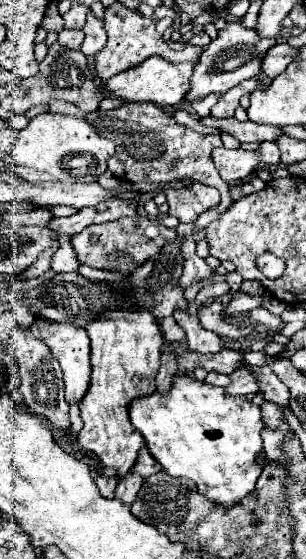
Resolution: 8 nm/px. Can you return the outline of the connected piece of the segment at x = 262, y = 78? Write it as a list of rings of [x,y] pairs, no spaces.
[[[258,75],[258,77],[252,77],[252,79],[248,79],[248,81],[242,81],[240,85],[236,85],[234,89],[230,89],[230,91],[226,91],[222,97],[220,97],[220,101],[212,107],[212,117],[216,117],[216,119],[228,119],[228,117],[232,117],[234,115],[234,109],[238,107],[238,103],[240,103],[240,97],[242,95],[246,95],[246,93],[252,93],[256,87],[268,87],[272,83],[272,79],[268,79],[266,75]]]

